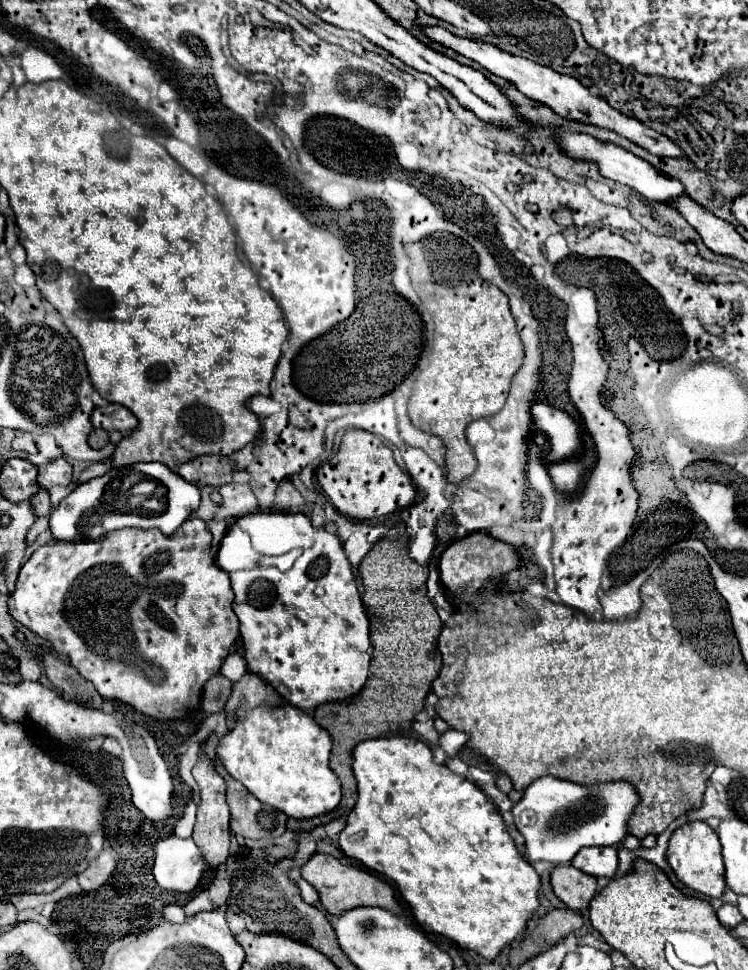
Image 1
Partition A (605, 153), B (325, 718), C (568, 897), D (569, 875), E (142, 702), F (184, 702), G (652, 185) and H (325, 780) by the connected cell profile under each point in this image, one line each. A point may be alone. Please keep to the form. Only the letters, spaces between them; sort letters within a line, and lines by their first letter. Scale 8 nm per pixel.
A G
B
C D
E F
H

